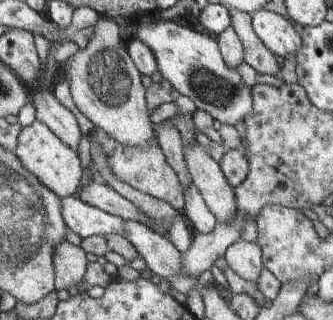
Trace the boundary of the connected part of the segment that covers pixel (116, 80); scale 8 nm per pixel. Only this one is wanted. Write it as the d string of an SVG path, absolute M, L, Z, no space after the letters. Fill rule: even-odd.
M101 17L88 45L78 49L62 64L77 109L93 121L96 129L103 130L114 141L126 147L150 147L150 143L157 140L154 139L154 129L150 125L140 72L130 57L126 47L120 43L118 25L109 18Z

